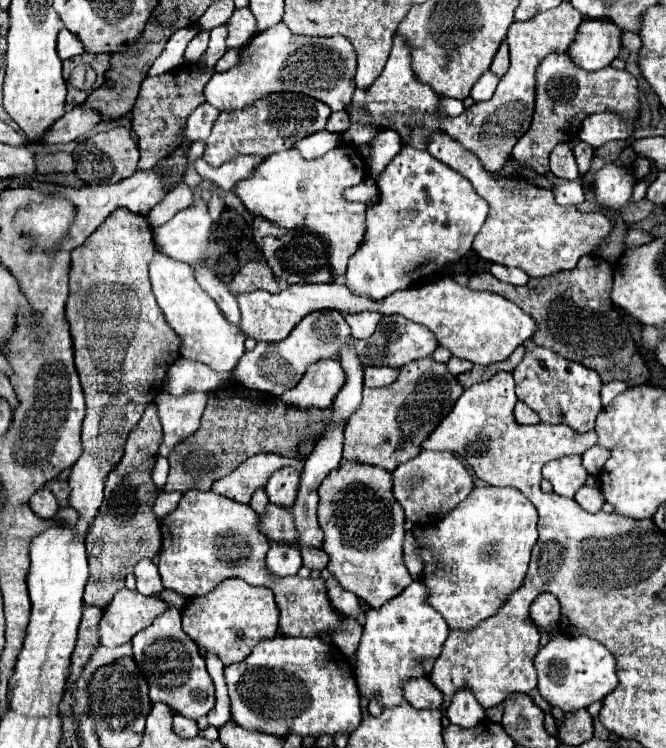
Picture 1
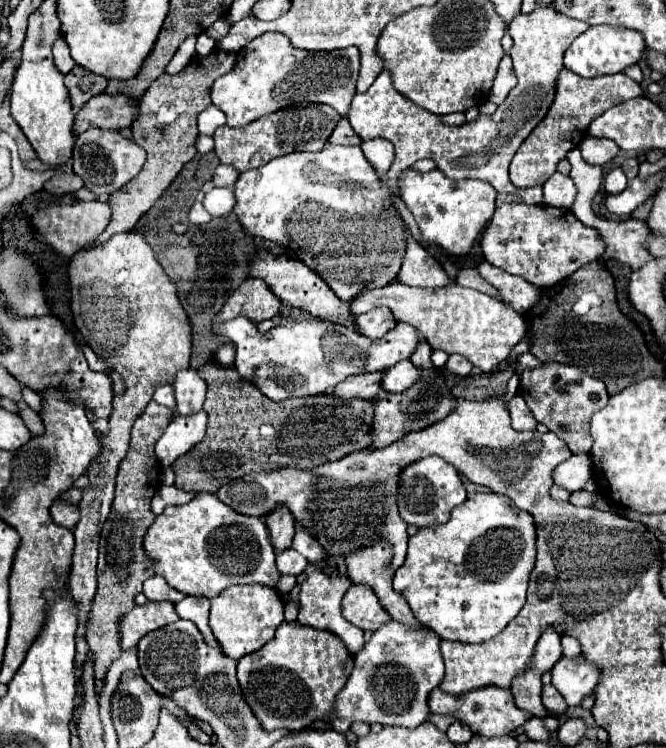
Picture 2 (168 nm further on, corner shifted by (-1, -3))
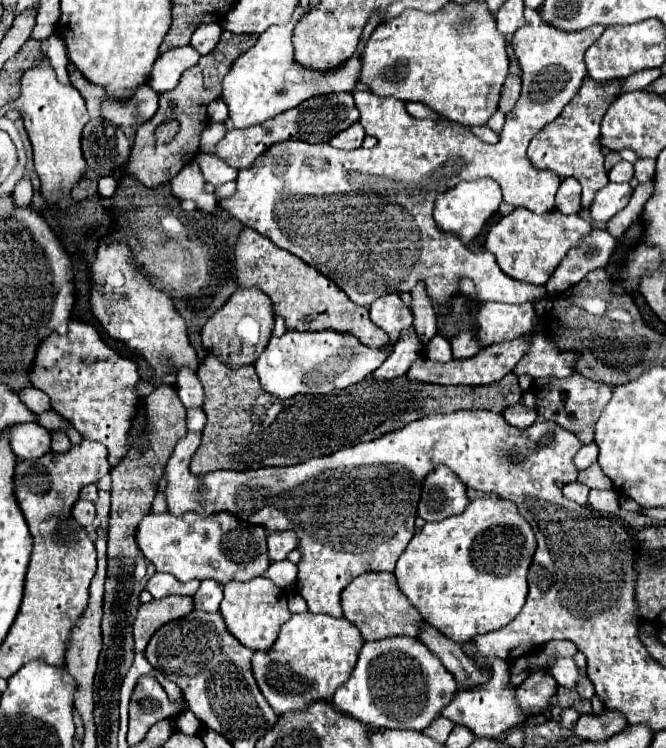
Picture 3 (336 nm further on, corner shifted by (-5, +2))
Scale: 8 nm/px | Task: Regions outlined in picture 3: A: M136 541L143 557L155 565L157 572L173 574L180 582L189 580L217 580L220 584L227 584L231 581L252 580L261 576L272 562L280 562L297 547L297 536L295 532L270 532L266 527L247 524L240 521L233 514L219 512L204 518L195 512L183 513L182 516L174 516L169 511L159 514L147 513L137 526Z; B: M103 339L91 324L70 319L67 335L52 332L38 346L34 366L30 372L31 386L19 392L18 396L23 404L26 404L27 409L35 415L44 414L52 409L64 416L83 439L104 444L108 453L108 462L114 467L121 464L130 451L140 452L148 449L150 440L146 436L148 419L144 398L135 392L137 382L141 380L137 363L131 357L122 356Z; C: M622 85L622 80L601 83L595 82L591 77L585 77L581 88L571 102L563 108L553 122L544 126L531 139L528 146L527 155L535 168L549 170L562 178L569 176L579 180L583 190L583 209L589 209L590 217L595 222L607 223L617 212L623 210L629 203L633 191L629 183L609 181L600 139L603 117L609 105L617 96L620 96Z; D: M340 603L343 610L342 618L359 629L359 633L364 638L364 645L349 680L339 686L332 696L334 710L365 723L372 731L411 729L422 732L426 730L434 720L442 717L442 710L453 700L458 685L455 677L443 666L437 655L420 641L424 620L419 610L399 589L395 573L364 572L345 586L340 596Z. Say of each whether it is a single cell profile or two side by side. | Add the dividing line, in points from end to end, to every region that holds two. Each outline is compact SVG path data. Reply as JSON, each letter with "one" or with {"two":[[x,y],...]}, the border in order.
{"A":{"two":[[268,533],[266,536],[266,548],[268,559],[271,562]]},"B":{"two":[[31,386],[41,389],[48,395],[52,408]]},"C":{"two":[[609,181],[594,194],[588,208]]},"D":{"two":[[419,639],[409,635],[393,635],[364,641]]}}

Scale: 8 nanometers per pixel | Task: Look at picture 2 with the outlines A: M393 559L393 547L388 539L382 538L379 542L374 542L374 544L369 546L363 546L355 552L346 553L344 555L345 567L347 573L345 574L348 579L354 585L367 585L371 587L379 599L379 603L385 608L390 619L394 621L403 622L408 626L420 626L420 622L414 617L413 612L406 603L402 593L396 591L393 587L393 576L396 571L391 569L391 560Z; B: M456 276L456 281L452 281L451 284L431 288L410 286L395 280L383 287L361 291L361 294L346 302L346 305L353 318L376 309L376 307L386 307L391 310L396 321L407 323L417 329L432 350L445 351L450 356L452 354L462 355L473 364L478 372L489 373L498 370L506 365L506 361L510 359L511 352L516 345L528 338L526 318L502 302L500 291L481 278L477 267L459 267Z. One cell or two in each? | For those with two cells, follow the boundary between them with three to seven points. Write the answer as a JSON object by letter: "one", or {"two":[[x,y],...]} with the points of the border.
{"A":"one","B":{"two":[[455,282],[463,286],[475,288],[501,300]]}}

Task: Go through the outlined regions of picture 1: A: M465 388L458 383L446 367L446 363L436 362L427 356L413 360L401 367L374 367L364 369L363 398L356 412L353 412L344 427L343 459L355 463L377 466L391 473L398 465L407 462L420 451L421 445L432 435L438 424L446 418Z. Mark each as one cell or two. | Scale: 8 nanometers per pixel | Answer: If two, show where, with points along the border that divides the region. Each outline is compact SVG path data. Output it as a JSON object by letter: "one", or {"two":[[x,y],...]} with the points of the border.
{"A":{"two":[[401,367],[396,379],[388,385],[363,387]]}}

